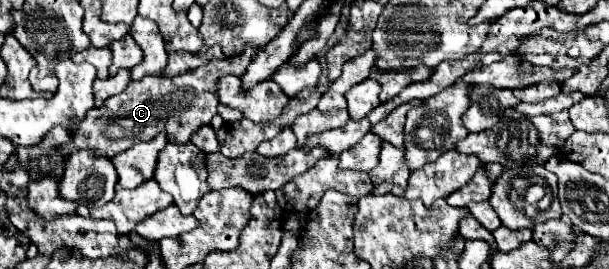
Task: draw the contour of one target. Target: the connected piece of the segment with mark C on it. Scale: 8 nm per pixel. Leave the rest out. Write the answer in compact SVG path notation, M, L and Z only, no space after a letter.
M242 50L242 54L234 54L222 60L210 60L196 68L196 72L186 72L174 78L164 76L146 76L138 82L130 82L128 90L122 94L108 98L104 106L90 110L78 126L78 134L70 136L70 146L62 146L62 158L72 154L74 150L92 150L98 156L112 158L118 152L128 150L136 142L152 140L162 130L167 131L168 142L186 143L190 134L200 126L210 124L212 116L218 108L218 96L214 94L214 82L226 74L242 76L258 50Z

